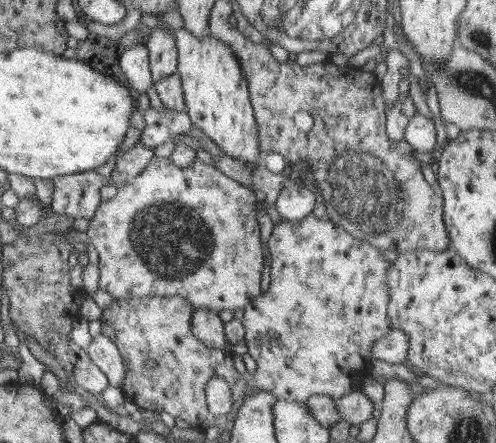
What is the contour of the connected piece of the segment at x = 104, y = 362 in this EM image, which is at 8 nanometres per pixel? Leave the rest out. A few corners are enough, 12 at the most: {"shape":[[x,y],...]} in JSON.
{"shape":[[101,333],[89,346],[91,358],[111,385],[124,387],[125,357],[109,336]]}

